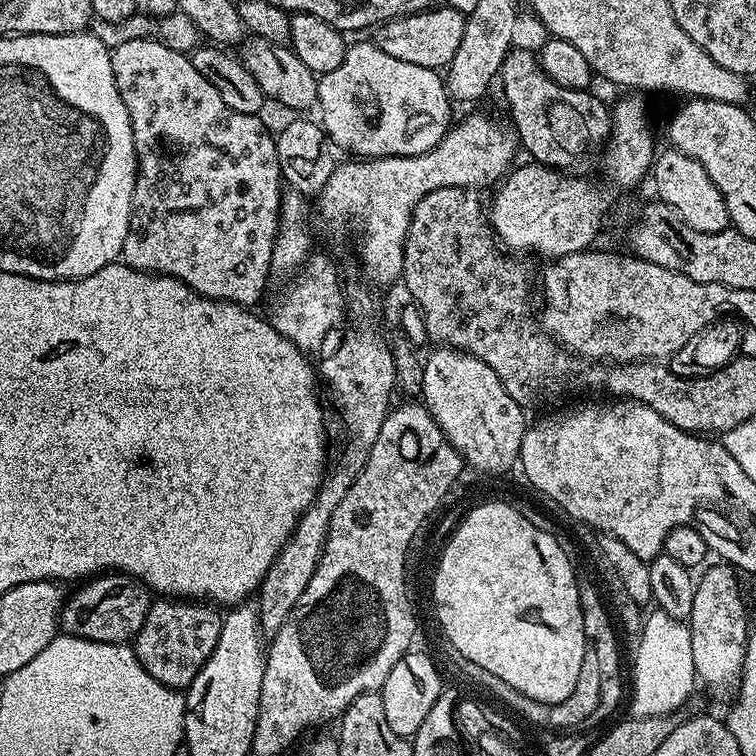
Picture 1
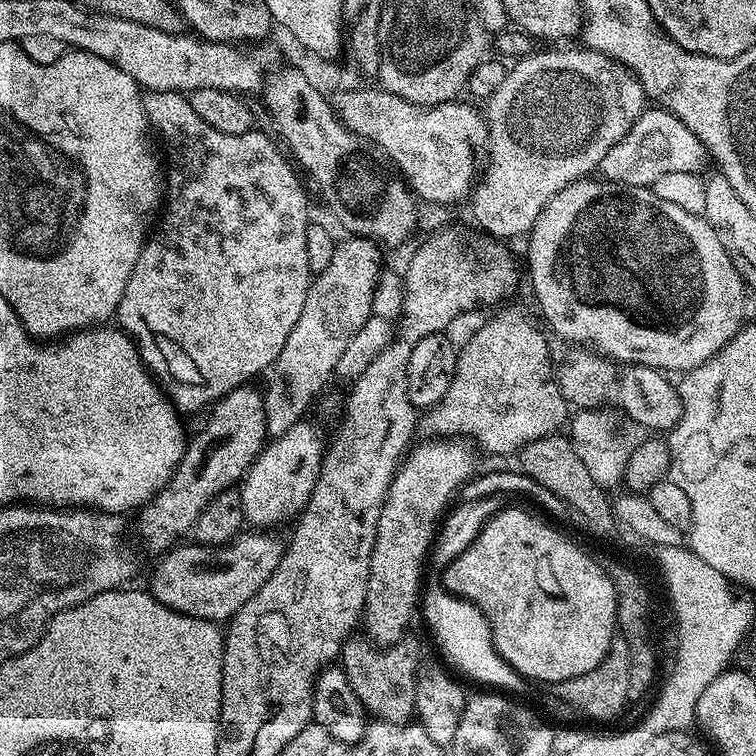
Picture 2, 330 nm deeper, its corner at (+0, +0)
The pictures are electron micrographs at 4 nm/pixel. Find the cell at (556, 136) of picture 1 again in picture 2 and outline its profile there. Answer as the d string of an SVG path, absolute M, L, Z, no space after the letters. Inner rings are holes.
M585 178L576 180L572 184L567 184L538 214L531 232L527 233L528 240L528 268L526 264L526 276L532 279L532 292L536 295L536 300L540 303L540 312L544 315L549 326L557 332L567 343L572 346L583 346L598 356L605 356L608 360L620 366L641 364L659 369L665 374L685 374L701 368L712 356L717 356L738 334L744 320L744 292L746 285L744 279L740 277L740 271L734 266L730 254L718 242L718 234L708 225L708 221L703 216L686 214L686 210L666 202L663 198L658 198L651 187L630 186L629 184L619 184L613 180L603 178Z

